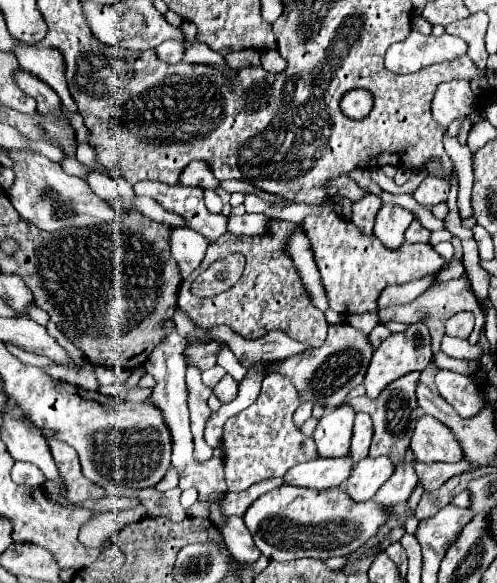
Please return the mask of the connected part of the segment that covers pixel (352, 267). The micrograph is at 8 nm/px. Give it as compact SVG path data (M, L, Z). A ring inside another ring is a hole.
M324 207L322 211L304 217L300 227L310 239L316 267L322 277L322 287L328 295L328 305L332 311L344 315L376 311L376 299L382 289L420 279L444 265L444 259L432 249L432 245L404 241L402 247L388 249L374 235L364 235L356 225L344 221L332 207Z

